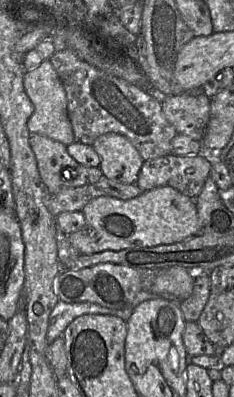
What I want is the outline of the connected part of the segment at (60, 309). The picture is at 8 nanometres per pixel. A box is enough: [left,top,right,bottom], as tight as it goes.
[47,291,160,342]

